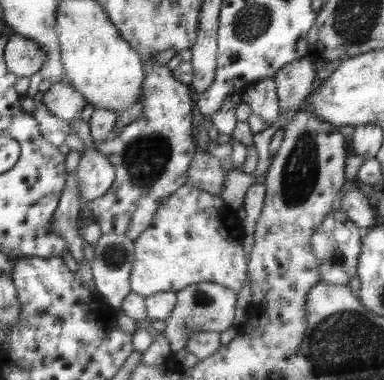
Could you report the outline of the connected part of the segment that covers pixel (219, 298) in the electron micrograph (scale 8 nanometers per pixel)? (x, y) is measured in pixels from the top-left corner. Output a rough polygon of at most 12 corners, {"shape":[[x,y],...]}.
{"shape":[[214,282],[180,290],[166,321],[172,355],[196,331],[232,326],[236,292]]}

